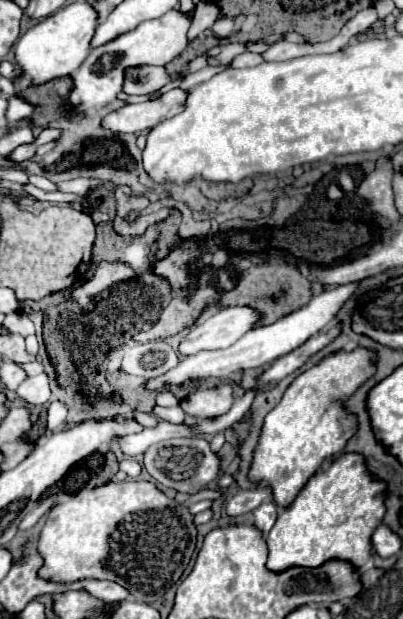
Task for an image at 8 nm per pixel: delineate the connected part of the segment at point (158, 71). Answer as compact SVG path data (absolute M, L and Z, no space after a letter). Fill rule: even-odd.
M129 68L125 72L125 92L127 94L151 94L165 86L171 80L171 76L165 72L165 68Z

